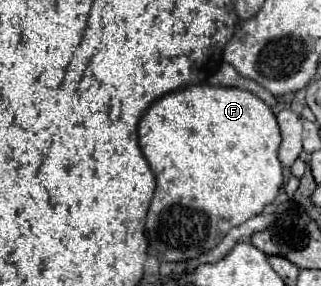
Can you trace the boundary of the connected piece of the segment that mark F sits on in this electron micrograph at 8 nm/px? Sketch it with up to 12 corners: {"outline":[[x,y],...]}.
{"outline":[[207,83],[139,121],[149,255],[189,261],[271,205],[281,133]]}

